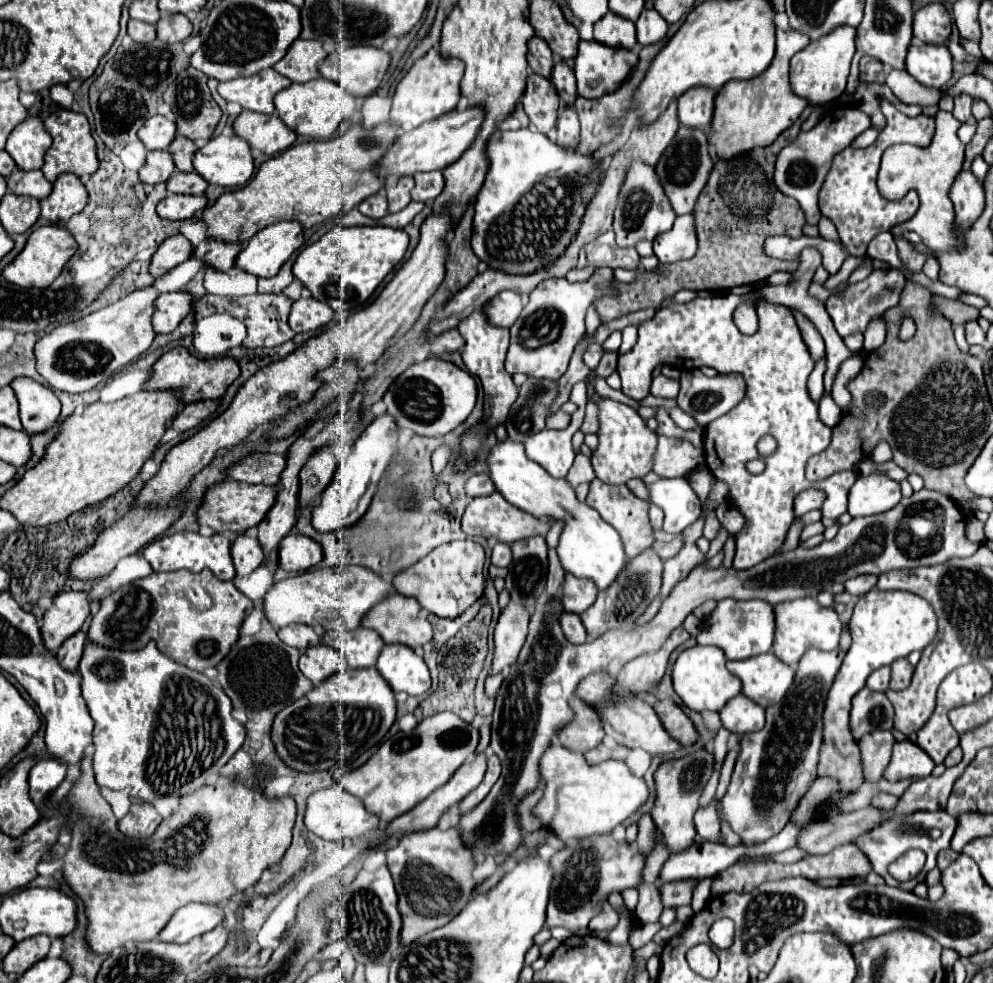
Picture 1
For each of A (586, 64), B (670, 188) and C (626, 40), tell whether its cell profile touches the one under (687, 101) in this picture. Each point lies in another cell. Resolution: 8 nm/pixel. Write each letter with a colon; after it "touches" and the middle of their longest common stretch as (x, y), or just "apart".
A: apart
B: touches (691, 127)
C: apart

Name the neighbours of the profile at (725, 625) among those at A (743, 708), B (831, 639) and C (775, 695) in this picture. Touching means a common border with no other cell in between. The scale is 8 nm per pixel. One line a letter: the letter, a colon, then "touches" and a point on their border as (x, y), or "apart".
A: apart
B: touches (774, 628)
C: touches (748, 658)

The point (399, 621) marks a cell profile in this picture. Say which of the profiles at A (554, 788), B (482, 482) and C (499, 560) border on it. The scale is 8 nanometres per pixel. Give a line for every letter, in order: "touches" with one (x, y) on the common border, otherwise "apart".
A: apart
B: apart
C: apart

